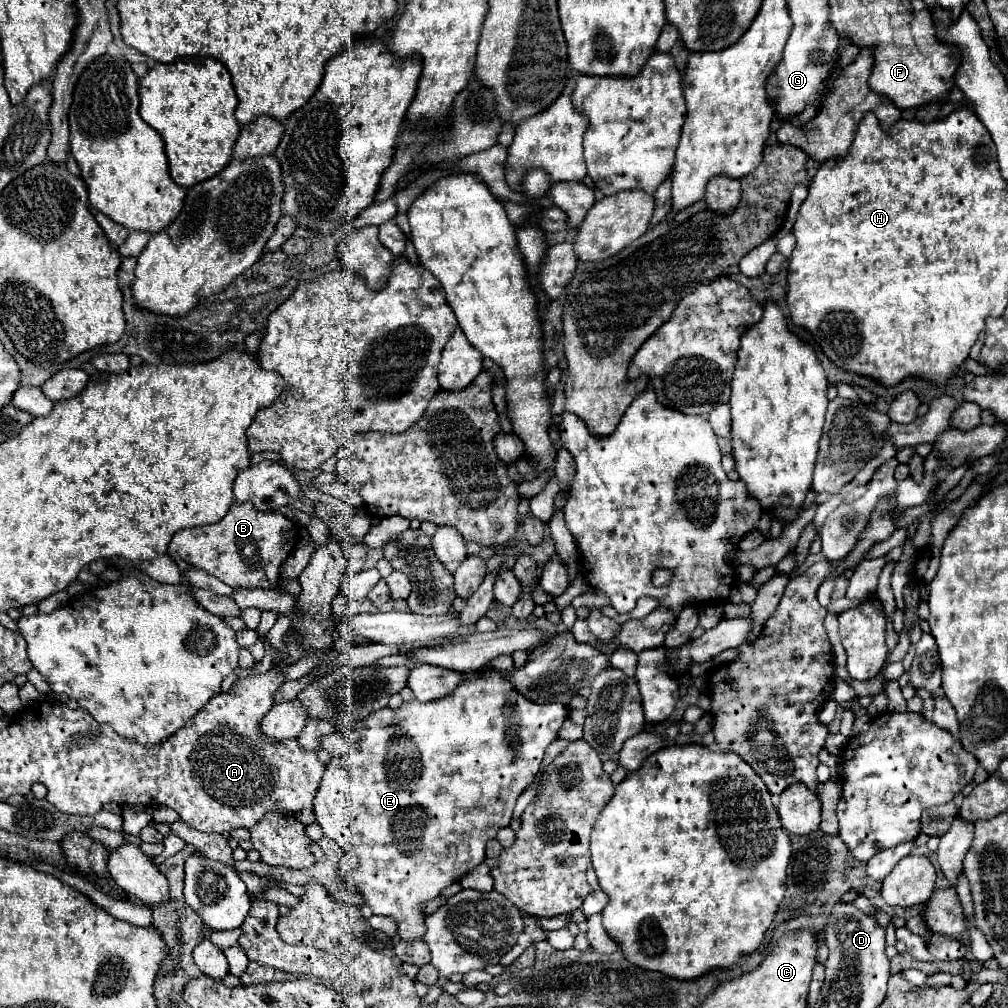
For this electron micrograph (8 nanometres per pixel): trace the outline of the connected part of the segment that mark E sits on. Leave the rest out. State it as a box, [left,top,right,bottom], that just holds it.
[313,668,567,940]

